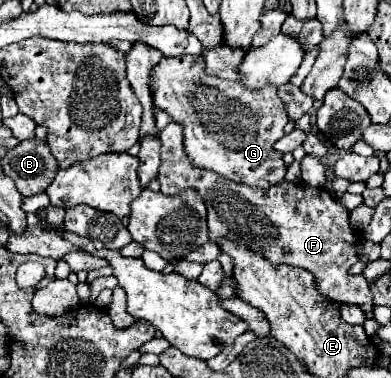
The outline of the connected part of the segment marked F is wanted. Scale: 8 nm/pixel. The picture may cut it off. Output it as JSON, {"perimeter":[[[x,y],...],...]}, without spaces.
{"perimeter":[[[172,121],[160,133],[160,141],[162,163],[158,179],[166,195],[176,195],[184,187],[196,187],[204,203],[226,203],[208,211],[212,243],[220,241],[220,237],[240,237],[240,241],[248,241],[248,249],[256,249],[256,253],[272,261],[272,265],[286,263],[310,271],[318,279],[318,291],[332,301],[356,305],[372,303],[366,277],[348,273],[350,267],[360,261],[358,245],[362,243],[362,233],[352,227],[350,211],[330,191],[306,183],[290,183],[286,179],[272,185],[268,191],[260,191],[218,177],[212,171],[202,171],[188,161],[182,145],[182,127]]]}

